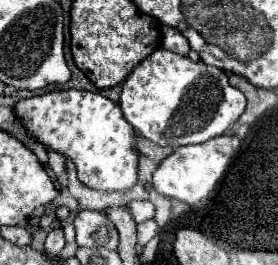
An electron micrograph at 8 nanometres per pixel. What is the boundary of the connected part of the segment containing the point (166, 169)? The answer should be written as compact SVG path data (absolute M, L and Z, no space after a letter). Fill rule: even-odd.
M220 135L218 139L206 141L204 145L186 145L174 149L154 171L154 189L166 197L178 199L186 205L196 205L216 187L220 175L230 165L232 157L238 153L240 139L236 135ZM182 155L182 157L180 157Z

